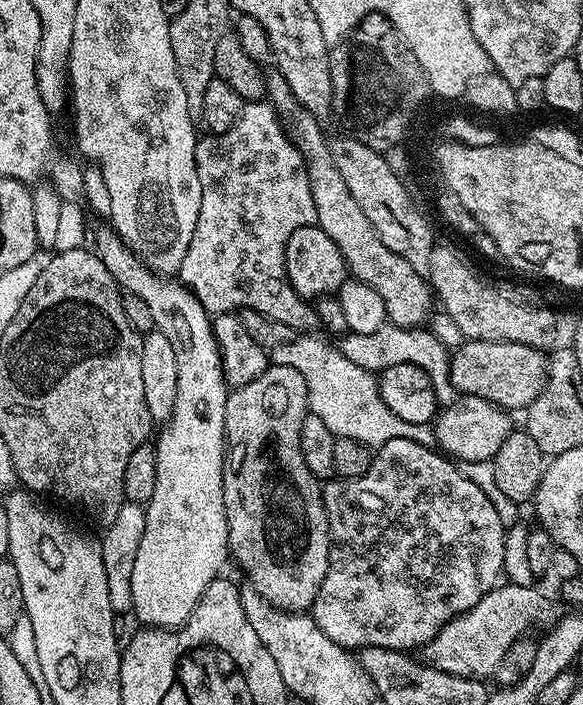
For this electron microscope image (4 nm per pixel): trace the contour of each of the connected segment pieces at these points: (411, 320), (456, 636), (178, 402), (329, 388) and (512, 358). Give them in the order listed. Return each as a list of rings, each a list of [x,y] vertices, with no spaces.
[[[273,74],[267,77],[267,82],[267,103],[271,104],[280,116],[288,135],[292,137],[306,162],[306,174],[310,178],[310,194],[314,194],[316,224],[322,230],[326,230],[330,238],[334,238],[334,246],[342,250],[342,258],[349,273],[355,279],[366,282],[370,290],[375,290],[379,294],[391,323],[403,328],[421,327],[425,323],[424,319],[432,312],[432,304],[434,308],[434,293],[429,281],[421,273],[416,272],[414,266],[406,262],[406,258],[394,254],[394,250],[390,250],[390,246],[386,246],[386,242],[378,238],[370,218],[362,214],[362,206],[358,206],[338,166],[334,166],[334,158],[328,145],[329,137],[324,136],[323,130],[320,129],[323,128],[321,121],[298,102],[290,86],[286,84],[286,78]]]
[[[501,583],[487,592],[468,612],[456,616],[423,647],[423,659],[445,673],[472,679],[493,677],[514,642],[537,628],[548,628],[553,620],[537,620],[540,600],[532,600],[535,585]]]
[[[105,226],[96,232],[95,253],[105,263],[106,269],[125,293],[140,295],[150,306],[155,331],[166,334],[174,346],[178,358],[178,398],[174,398],[172,417],[155,437],[158,479],[154,481],[154,494],[148,499],[146,531],[134,557],[134,575],[130,577],[132,612],[141,625],[150,628],[181,628],[190,618],[194,606],[202,594],[223,572],[224,563],[229,563],[228,519],[224,509],[224,427],[226,426],[226,402],[230,391],[224,381],[220,347],[214,338],[212,316],[176,278],[165,278],[147,268],[135,254],[124,245],[124,240],[115,228]]]
[[[300,334],[290,342],[271,349],[270,360],[272,364],[290,366],[306,378],[310,411],[318,414],[336,437],[354,438],[373,450],[390,442],[390,438],[410,438],[426,445],[433,443],[433,429],[426,424],[402,422],[402,418],[398,418],[398,414],[382,402],[379,379],[373,373],[362,370],[362,366],[354,366],[354,362],[347,360],[335,343],[315,340],[312,334]]]
[[[465,339],[463,343],[450,356],[450,378],[457,393],[486,398],[491,404],[505,410],[524,410],[545,388],[548,356],[541,349],[518,342],[493,340]]]

